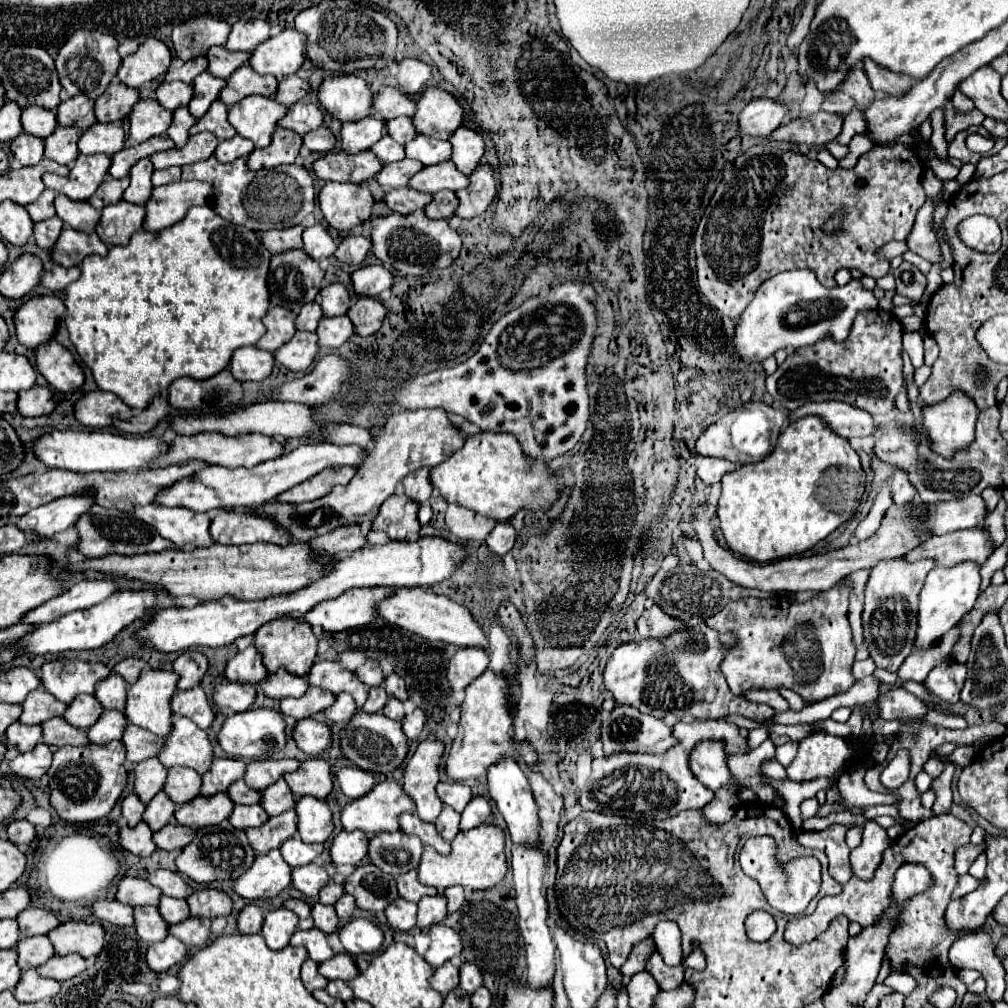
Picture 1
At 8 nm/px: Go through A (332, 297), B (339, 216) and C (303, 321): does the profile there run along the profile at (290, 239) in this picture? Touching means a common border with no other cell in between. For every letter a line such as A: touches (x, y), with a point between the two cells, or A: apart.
A: apart
B: apart
C: apart

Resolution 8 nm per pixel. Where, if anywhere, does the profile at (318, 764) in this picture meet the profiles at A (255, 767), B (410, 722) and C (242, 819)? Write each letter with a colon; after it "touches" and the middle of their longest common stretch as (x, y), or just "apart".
A: touches (293, 771)
B: apart
C: apart

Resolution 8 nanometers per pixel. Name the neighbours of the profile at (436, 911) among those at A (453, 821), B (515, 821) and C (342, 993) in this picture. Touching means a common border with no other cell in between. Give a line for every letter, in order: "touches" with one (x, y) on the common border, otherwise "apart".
A: apart
B: apart
C: apart

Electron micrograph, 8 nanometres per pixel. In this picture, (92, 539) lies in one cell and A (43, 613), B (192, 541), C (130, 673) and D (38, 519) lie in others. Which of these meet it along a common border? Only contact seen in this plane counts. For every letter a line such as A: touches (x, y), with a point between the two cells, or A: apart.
A: apart
B: touches (153, 528)
C: apart
D: touches (83, 513)

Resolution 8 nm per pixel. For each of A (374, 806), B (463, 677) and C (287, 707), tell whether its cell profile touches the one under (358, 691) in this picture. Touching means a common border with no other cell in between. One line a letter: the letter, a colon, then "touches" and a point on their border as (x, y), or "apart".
A: apart
B: apart
C: touches (324, 689)

